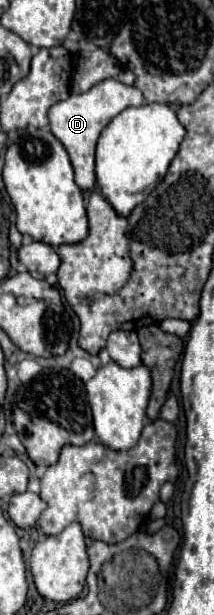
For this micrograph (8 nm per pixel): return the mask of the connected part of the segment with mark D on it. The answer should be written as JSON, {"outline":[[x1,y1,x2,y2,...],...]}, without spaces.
{"outline":[[108,78,102,80,100,84,92,86,88,92,84,94,72,94,68,100,56,102,50,112,50,128,52,134,64,144,68,156,72,156,72,168,76,174,76,184,82,190,92,190,96,186,96,172,94,172,94,152,96,152,96,142,100,132,108,126,108,122,120,114,122,110,130,108,130,106,142,106,144,104,144,96,138,88,134,86,126,86,116,78]]}

